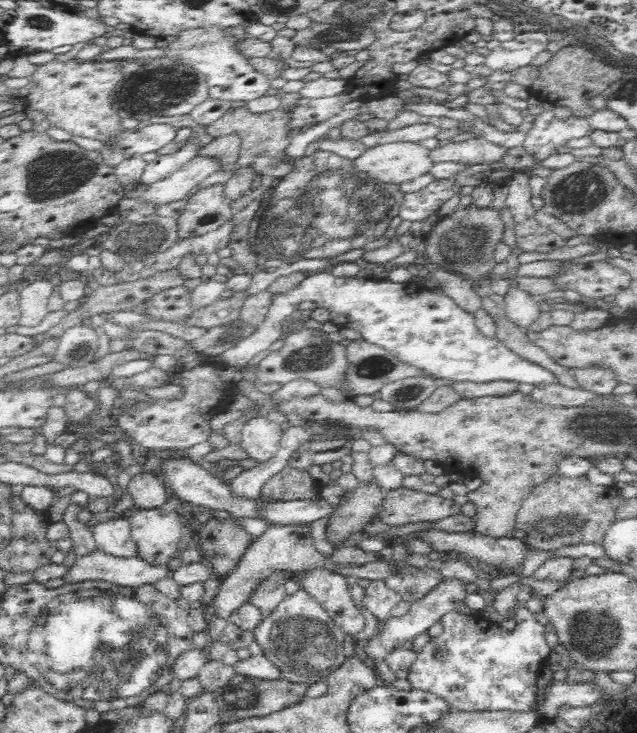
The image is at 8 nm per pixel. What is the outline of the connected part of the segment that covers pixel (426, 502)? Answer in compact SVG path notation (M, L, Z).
M406 487L387 491L383 497L376 519L391 527L416 522L436 522L448 516L456 516L463 510L450 499Z

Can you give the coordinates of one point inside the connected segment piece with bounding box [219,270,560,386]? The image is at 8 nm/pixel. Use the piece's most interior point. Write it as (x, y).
(424, 329)

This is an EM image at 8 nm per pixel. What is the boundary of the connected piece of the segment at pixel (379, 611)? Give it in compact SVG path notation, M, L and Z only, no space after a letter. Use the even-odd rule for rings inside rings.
M384 579L372 580L363 597L363 606L370 610L378 618L377 628L380 631L390 619L390 610L398 606L402 595L396 590L390 589Z

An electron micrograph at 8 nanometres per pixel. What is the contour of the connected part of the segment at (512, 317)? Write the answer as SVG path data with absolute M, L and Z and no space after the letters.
M516 247L511 250L510 255L505 262L508 265L508 273L505 279L510 282L509 292L503 296L505 300L505 314L509 323L515 326L527 328L533 324L539 317L538 298L520 290L518 288L518 277L516 277L516 268L520 261L519 256L523 251Z

